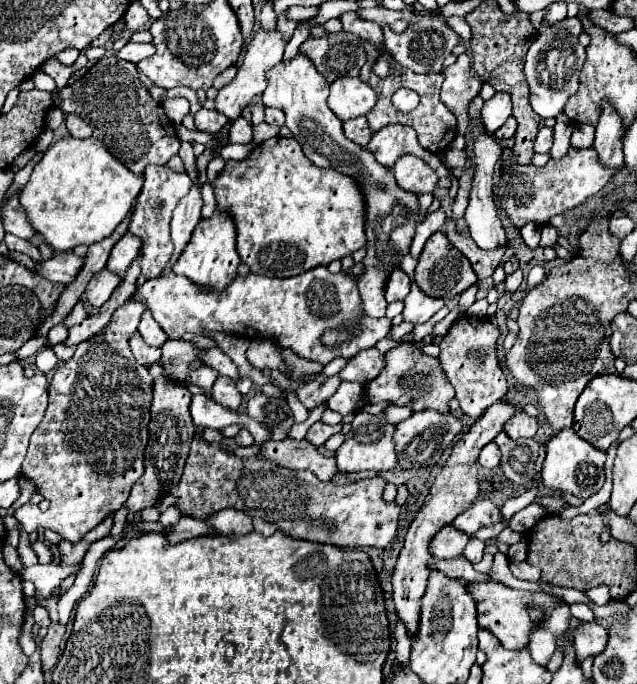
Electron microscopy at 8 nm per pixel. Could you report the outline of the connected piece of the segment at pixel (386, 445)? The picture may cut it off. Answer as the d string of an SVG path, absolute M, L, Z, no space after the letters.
M355 413L351 421L351 431L347 433L342 445L335 452L338 469L341 471L363 471L363 469L375 469L375 471L389 471L397 465L397 453L395 453L395 441L393 441L395 425L385 419L385 413L369 415L369 413Z

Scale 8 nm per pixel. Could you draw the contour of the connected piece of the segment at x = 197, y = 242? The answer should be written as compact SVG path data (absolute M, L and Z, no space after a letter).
M215 211L211 217L201 219L199 225L195 227L189 245L185 245L183 253L173 265L175 275L185 275L197 285L209 285L217 291L223 291L237 275L237 265L239 265L239 255L235 249L235 221L227 211Z

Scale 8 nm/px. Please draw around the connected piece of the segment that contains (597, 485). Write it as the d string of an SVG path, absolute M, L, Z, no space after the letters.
M561 429L555 437L551 437L547 441L545 461L543 461L543 469L541 469L541 481L551 491L563 491L563 493L571 493L575 497L587 499L593 493L597 493L605 481L603 465L605 465L603 451L599 451L591 443L583 441L573 429Z

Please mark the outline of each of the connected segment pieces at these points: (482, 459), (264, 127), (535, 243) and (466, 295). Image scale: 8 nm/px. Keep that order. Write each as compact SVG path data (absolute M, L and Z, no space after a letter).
M491 441L487 443L481 453L479 453L479 465L481 467L487 467L487 469L493 469L499 465L499 459L501 459L501 453L499 453L499 447Z
M265 122L257 125L252 126L253 130L253 142L256 145L260 145L267 139L270 139L272 137L276 137L279 135L280 128L275 125L269 125Z
M530 222L520 230L523 241L531 249L535 249L539 246L541 232L538 229L534 223Z
M472 285L469 289L464 291L460 295L460 299L458 302L459 307L461 309L469 308L476 300L476 293L478 291L478 287L476 285Z

